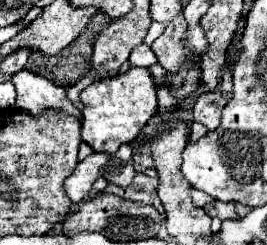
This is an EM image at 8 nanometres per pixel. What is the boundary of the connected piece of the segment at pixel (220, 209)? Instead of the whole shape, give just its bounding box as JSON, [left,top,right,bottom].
[204,202,236,220]

